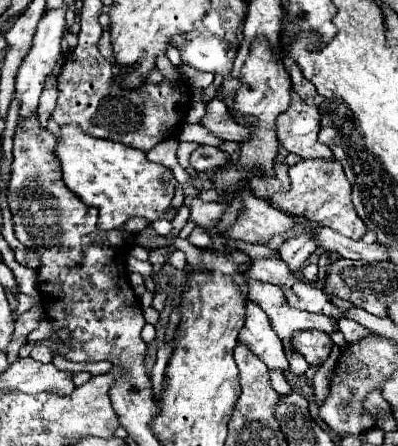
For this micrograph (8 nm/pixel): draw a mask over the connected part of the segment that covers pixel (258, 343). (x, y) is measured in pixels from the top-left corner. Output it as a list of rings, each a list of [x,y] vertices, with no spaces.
[[[254,302],[246,304],[246,322],[244,328],[240,330],[240,340],[246,342],[250,350],[256,350],[256,354],[268,368],[276,368],[276,370],[288,368],[282,340],[274,332],[264,310]]]

